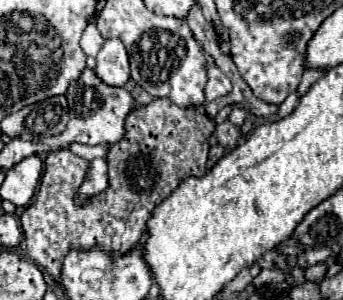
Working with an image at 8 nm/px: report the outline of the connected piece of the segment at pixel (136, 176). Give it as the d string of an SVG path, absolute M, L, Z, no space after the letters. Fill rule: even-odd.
M156 98L146 106L138 106L128 114L124 122L124 138L112 146L108 146L106 162L108 162L108 190L104 194L96 194L96 198L88 198L88 202L76 206L74 196L80 188L80 182L88 178L88 162L74 156L68 148L56 150L48 154L44 162L44 174L40 182L40 190L36 194L34 204L30 204L20 216L20 224L24 230L24 240L28 248L28 256L42 266L54 282L60 280L60 270L64 256L70 250L90 250L100 246L104 252L112 256L128 254L138 246L140 236L146 232L146 220L150 218L154 206L158 206L170 192L188 176L204 176L206 174L206 158L208 158L208 138L214 132L216 124L202 112L180 108L168 98Z

